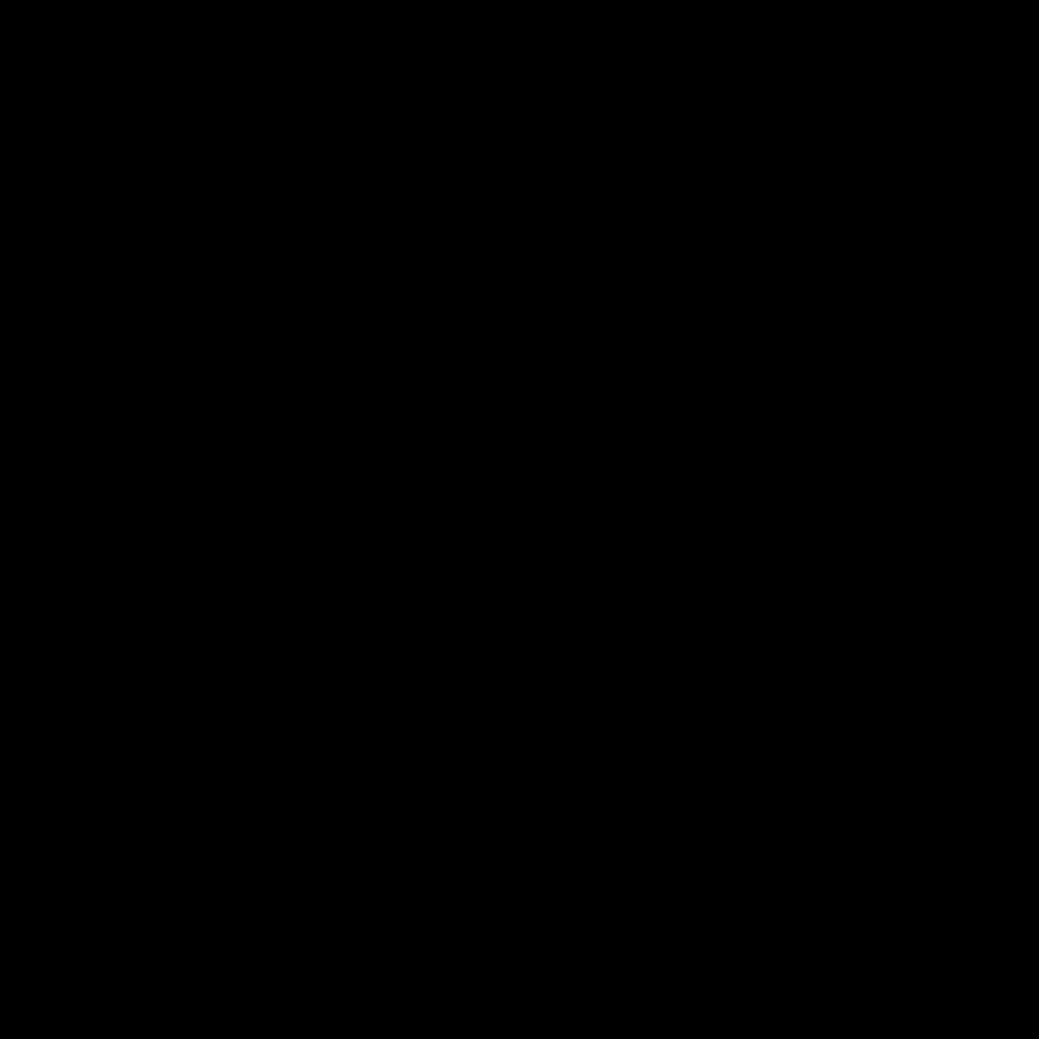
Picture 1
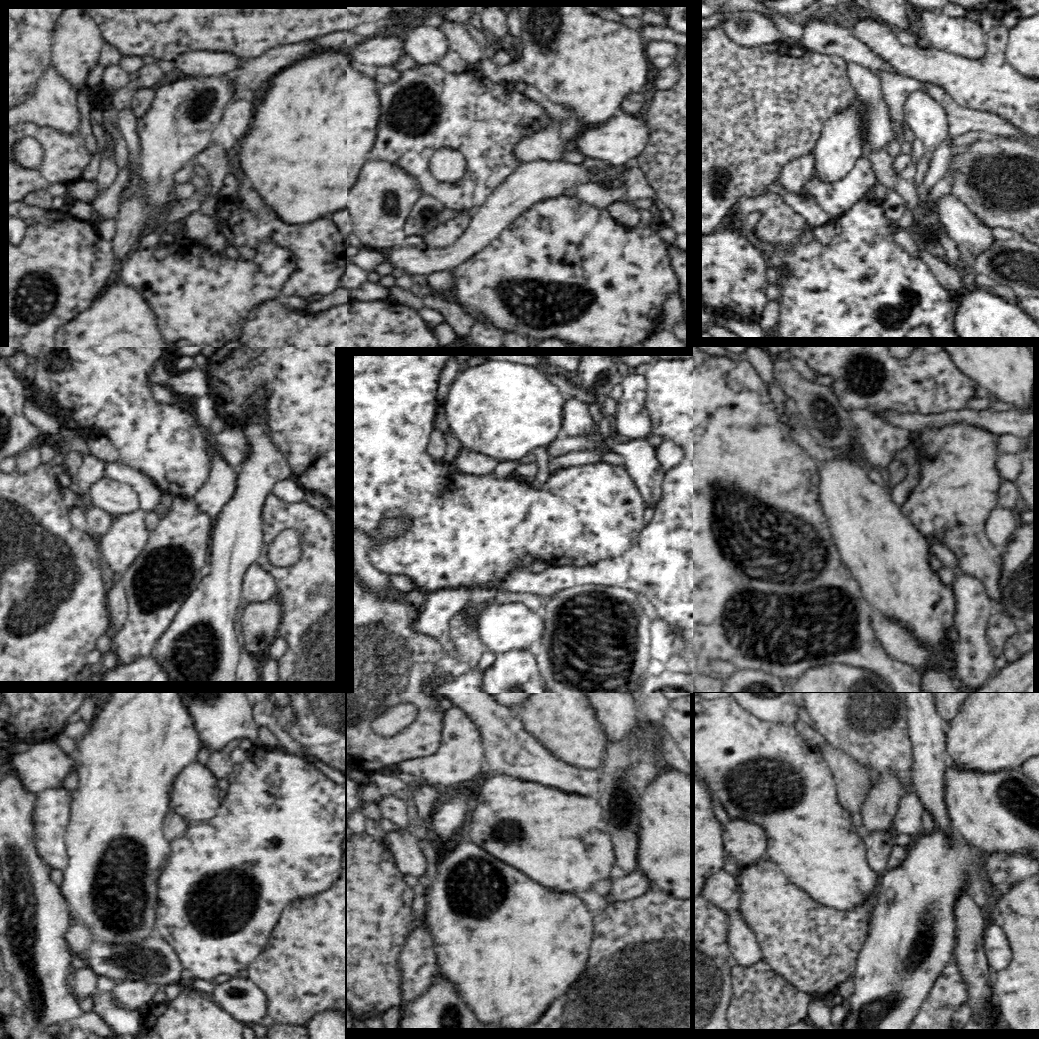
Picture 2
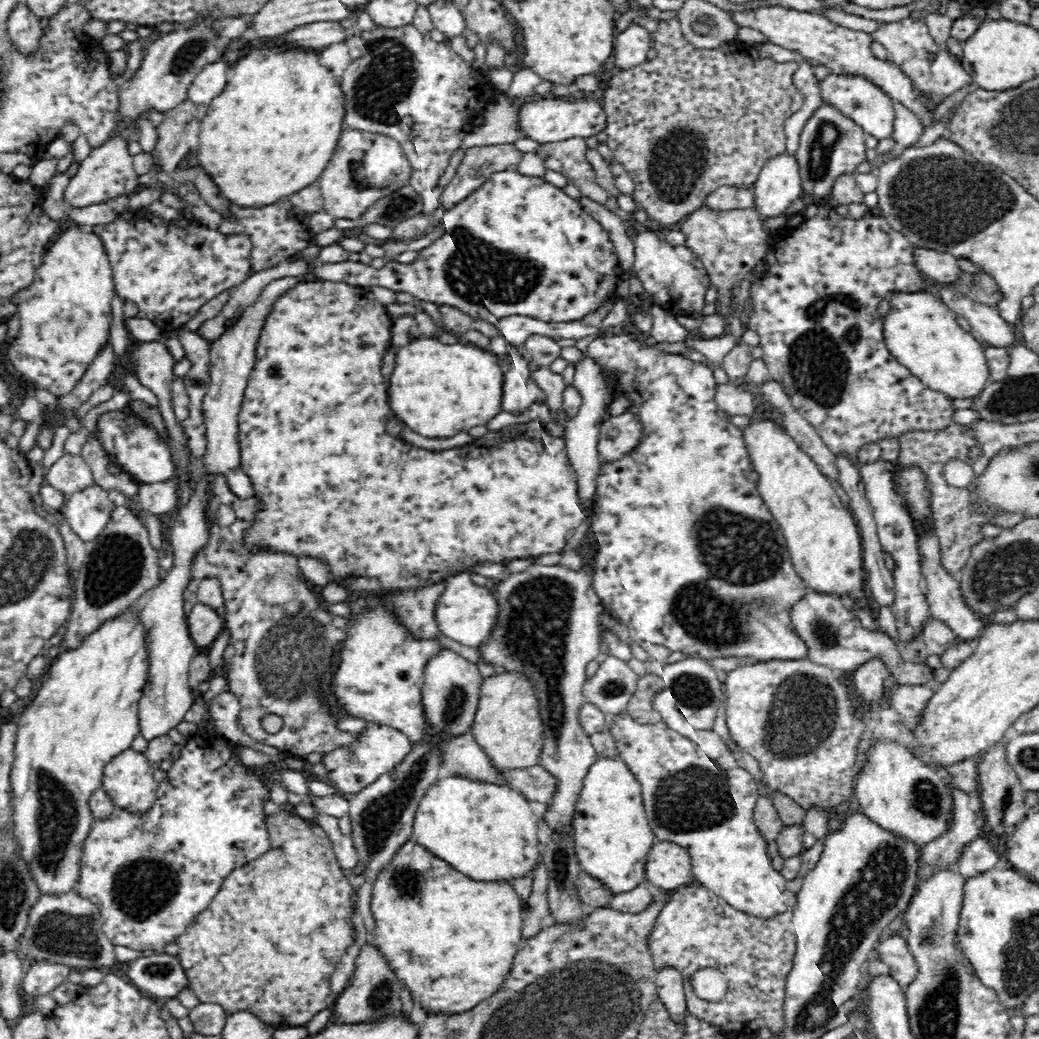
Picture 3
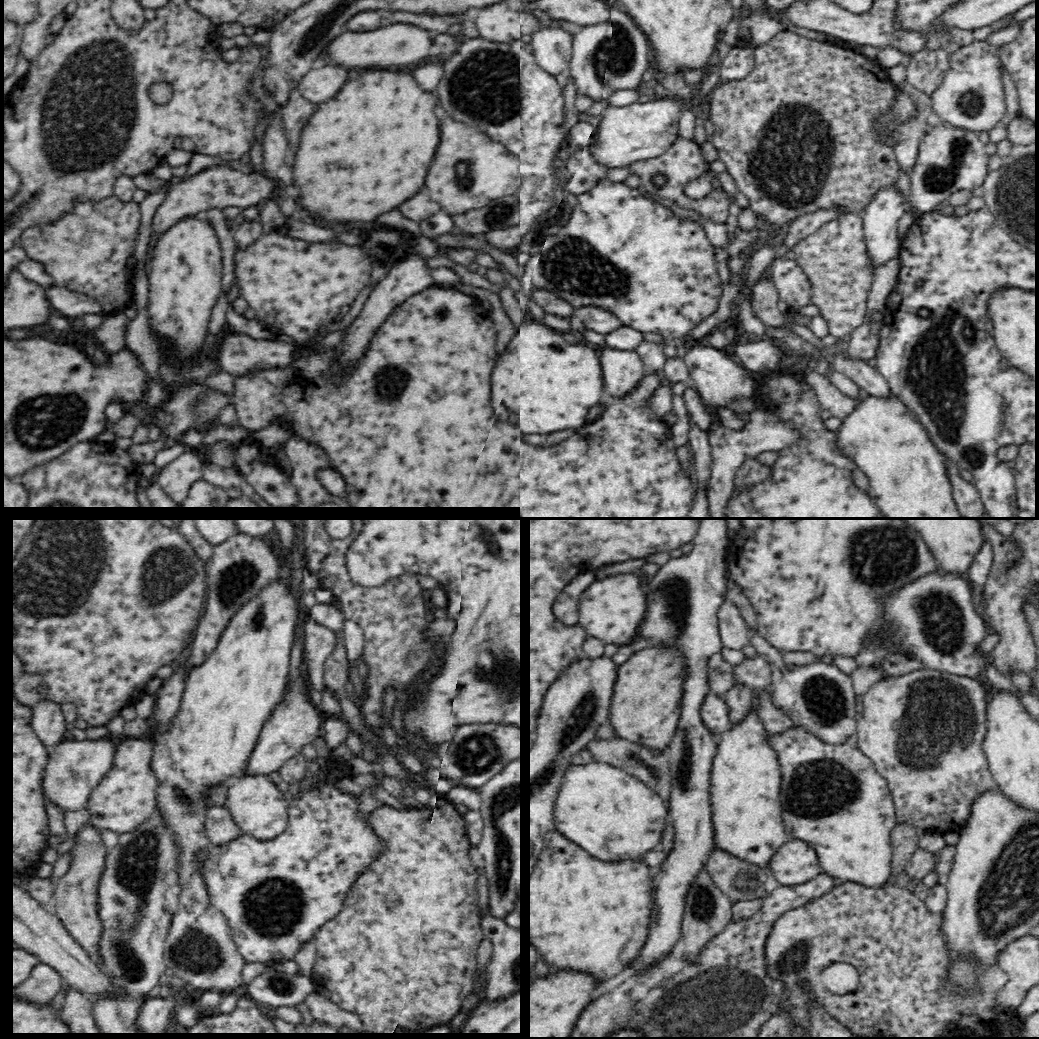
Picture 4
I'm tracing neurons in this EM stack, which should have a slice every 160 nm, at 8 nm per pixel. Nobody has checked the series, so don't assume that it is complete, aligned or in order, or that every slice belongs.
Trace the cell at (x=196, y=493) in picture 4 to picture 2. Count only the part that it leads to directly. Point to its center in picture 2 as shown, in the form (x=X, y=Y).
(x=119, y=548)

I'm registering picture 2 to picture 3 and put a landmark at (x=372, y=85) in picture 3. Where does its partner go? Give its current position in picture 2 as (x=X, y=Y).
(x=394, y=105)

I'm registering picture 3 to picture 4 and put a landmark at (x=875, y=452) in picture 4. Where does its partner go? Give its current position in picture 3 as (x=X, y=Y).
(x=760, y=450)

